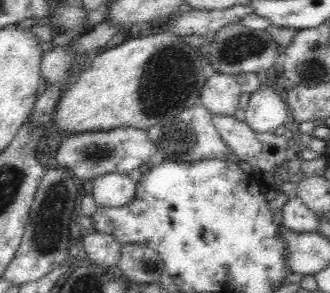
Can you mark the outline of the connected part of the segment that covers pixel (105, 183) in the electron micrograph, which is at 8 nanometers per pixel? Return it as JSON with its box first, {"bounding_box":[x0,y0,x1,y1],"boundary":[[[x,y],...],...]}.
{"bounding_box":[86,172,137,208],"boundary":[[[110,172],[94,178],[86,188],[99,206],[113,208],[130,204],[135,198],[137,184],[126,174]]]}

